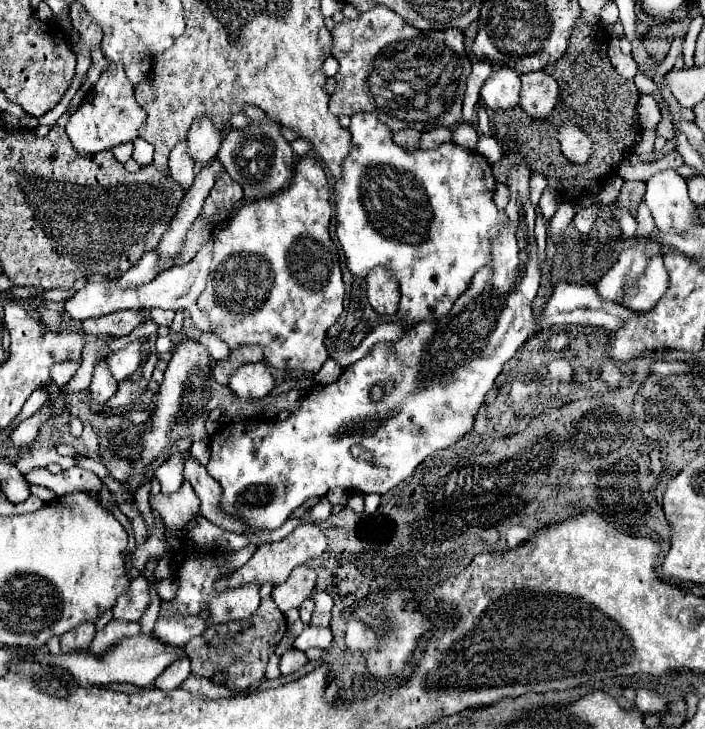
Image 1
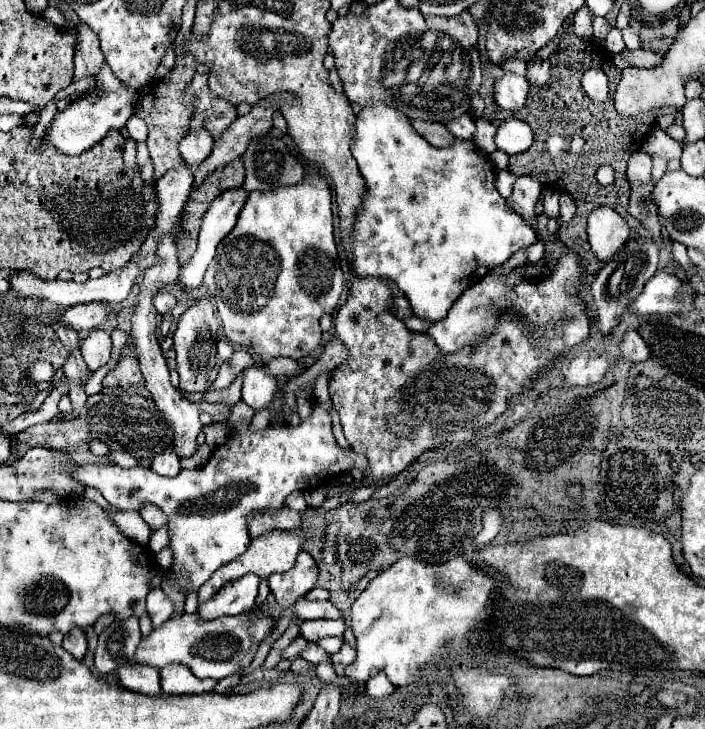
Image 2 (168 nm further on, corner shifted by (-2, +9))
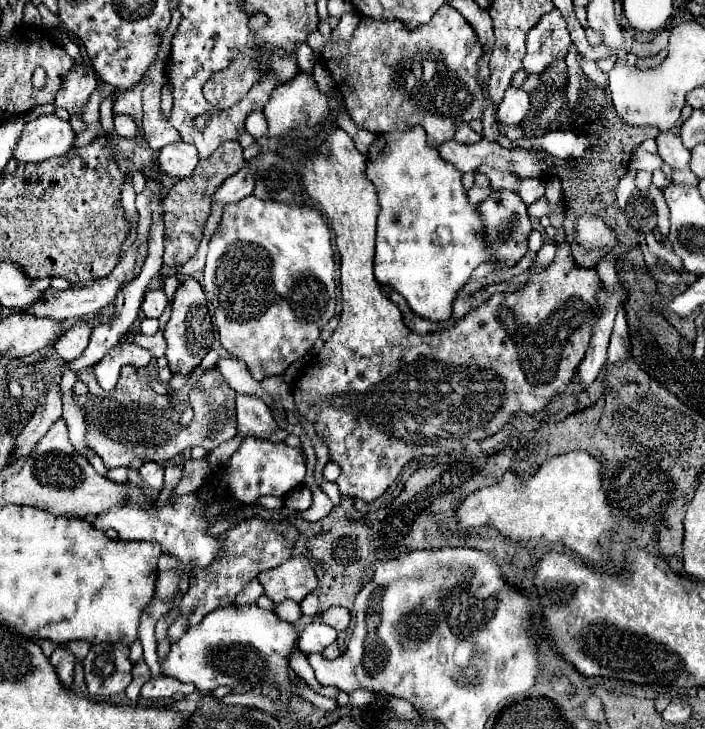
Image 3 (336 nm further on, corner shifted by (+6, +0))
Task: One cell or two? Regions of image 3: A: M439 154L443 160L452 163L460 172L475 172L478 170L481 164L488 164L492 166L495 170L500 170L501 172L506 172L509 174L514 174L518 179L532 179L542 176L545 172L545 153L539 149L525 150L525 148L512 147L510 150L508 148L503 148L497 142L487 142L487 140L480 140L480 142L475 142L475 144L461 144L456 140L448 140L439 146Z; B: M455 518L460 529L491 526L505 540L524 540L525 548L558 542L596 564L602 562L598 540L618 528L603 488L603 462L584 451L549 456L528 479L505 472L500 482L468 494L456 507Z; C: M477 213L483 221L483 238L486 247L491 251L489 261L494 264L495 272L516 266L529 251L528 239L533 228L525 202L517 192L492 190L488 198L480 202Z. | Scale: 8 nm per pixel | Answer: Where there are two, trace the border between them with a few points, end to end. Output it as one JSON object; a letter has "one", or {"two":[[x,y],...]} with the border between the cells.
{"A":"one","B":"one","C":"one"}

